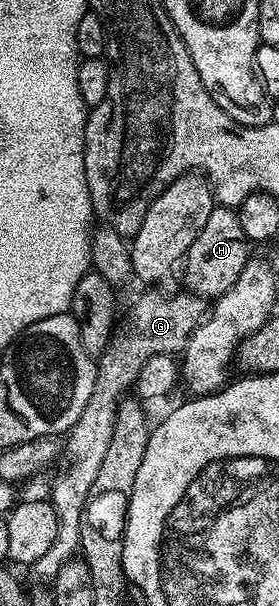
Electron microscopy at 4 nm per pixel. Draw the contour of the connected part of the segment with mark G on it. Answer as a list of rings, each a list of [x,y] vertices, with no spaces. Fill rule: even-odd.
[[[191,293],[183,294],[172,295],[169,299],[164,295],[142,296],[132,311],[132,324],[129,325],[128,332],[113,338],[104,354],[99,356],[94,393],[90,393],[90,401],[86,401],[82,417],[78,417],[62,443],[62,455],[65,460],[68,458],[68,464],[57,473],[56,480],[52,483],[50,502],[60,524],[57,539],[47,554],[49,560],[53,559],[53,564],[66,563],[73,558],[84,518],[86,497],[90,493],[90,485],[94,485],[94,480],[98,478],[102,461],[106,461],[106,449],[110,446],[110,437],[114,437],[116,409],[122,402],[125,394],[123,391],[135,384],[142,365],[146,365],[150,357],[183,352],[193,329],[205,318],[205,300]]]

